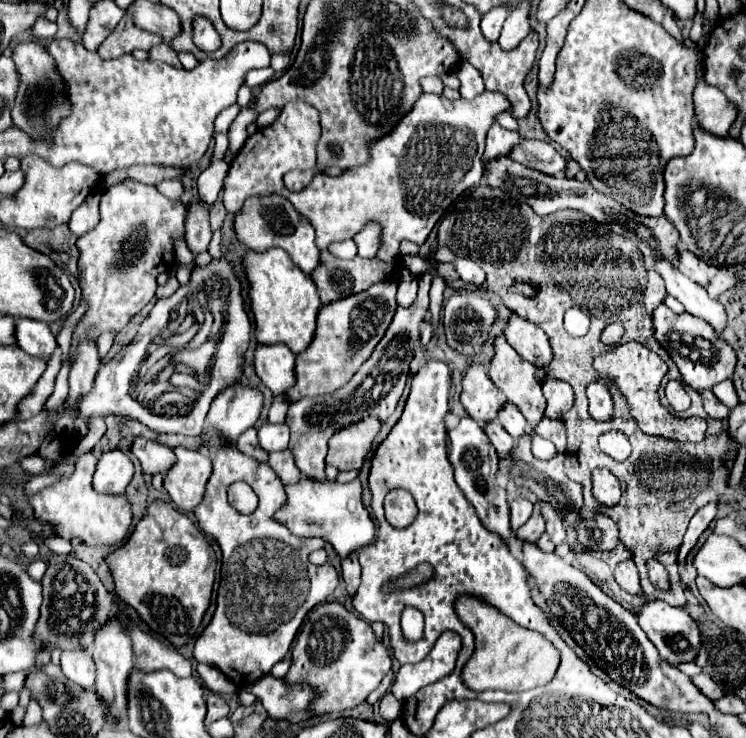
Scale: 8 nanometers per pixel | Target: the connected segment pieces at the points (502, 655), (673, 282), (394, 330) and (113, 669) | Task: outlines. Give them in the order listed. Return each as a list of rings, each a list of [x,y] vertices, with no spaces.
[[[460,597],[456,601],[456,611],[460,619],[472,627],[475,636],[474,655],[462,673],[462,679],[470,689],[523,692],[552,681],[556,667],[560,665],[560,651],[548,639],[544,639],[544,635],[518,627],[506,615],[494,607],[488,607],[480,599]]]
[[[658,259],[654,269],[664,279],[668,295],[676,297],[686,307],[688,313],[708,321],[716,329],[716,333],[722,333],[722,329],[726,325],[726,311],[724,311],[724,307],[716,299],[708,297],[704,287],[700,287],[694,281],[690,281],[680,271],[676,271],[668,263],[668,259]]]
[[[422,275],[416,303],[408,309],[398,307],[394,321],[388,327],[386,335],[382,337],[382,341],[376,345],[370,359],[358,369],[358,373],[354,375],[354,379],[350,383],[346,383],[344,387],[340,387],[338,391],[334,391],[330,395],[308,397],[308,399],[294,401],[290,405],[290,411],[286,417],[286,423],[290,427],[290,447],[288,449],[292,451],[292,455],[296,459],[296,467],[300,469],[302,475],[312,477],[312,479],[316,477],[320,481],[326,477],[324,475],[324,457],[328,453],[328,439],[336,431],[340,431],[352,423],[358,423],[360,419],[372,417],[372,415],[376,419],[380,419],[382,423],[386,423],[386,419],[394,413],[396,403],[404,391],[410,361],[414,357],[414,343],[418,339],[418,329],[428,311],[430,285],[432,285],[432,275]]]
[[[112,619],[112,623],[104,623],[100,631],[96,631],[96,643],[94,643],[94,663],[96,663],[96,691],[102,701],[110,705],[110,713],[114,717],[122,717],[126,711],[126,681],[130,675],[130,669],[134,667],[134,651],[132,641],[128,639],[128,631],[124,631],[124,623],[120,619]]]

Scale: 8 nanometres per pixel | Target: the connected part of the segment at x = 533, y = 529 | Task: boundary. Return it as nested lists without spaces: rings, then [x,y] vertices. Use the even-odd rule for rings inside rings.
[[[536,511],[536,513],[532,513],[532,517],[516,531],[516,535],[518,535],[518,539],[522,539],[522,541],[532,541],[532,543],[536,543],[544,531],[546,531],[546,527],[544,527],[544,517]]]

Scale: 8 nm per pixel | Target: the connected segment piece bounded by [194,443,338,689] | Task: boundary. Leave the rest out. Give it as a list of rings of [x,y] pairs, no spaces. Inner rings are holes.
[[[212,443],[208,455],[214,473],[194,513],[198,527],[206,535],[212,535],[222,549],[222,581],[216,613],[196,639],[194,657],[198,663],[218,667],[242,689],[268,675],[270,669],[286,657],[308,611],[326,601],[338,587],[338,573],[326,565],[316,567],[308,563],[308,555],[324,547],[322,539],[300,539],[290,535],[284,525],[272,523],[272,515],[286,501],[286,493],[268,463],[256,463],[252,457],[236,451],[236,443],[232,443],[232,447]],[[234,481],[248,483],[258,495],[260,503],[252,515],[238,513],[226,501],[226,489]]]

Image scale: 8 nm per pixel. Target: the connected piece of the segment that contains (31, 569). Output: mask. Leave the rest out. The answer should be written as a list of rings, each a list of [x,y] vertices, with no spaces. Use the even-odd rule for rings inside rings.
[[[37,559],[29,563],[27,573],[33,580],[40,583],[46,570],[47,564],[44,561]]]

